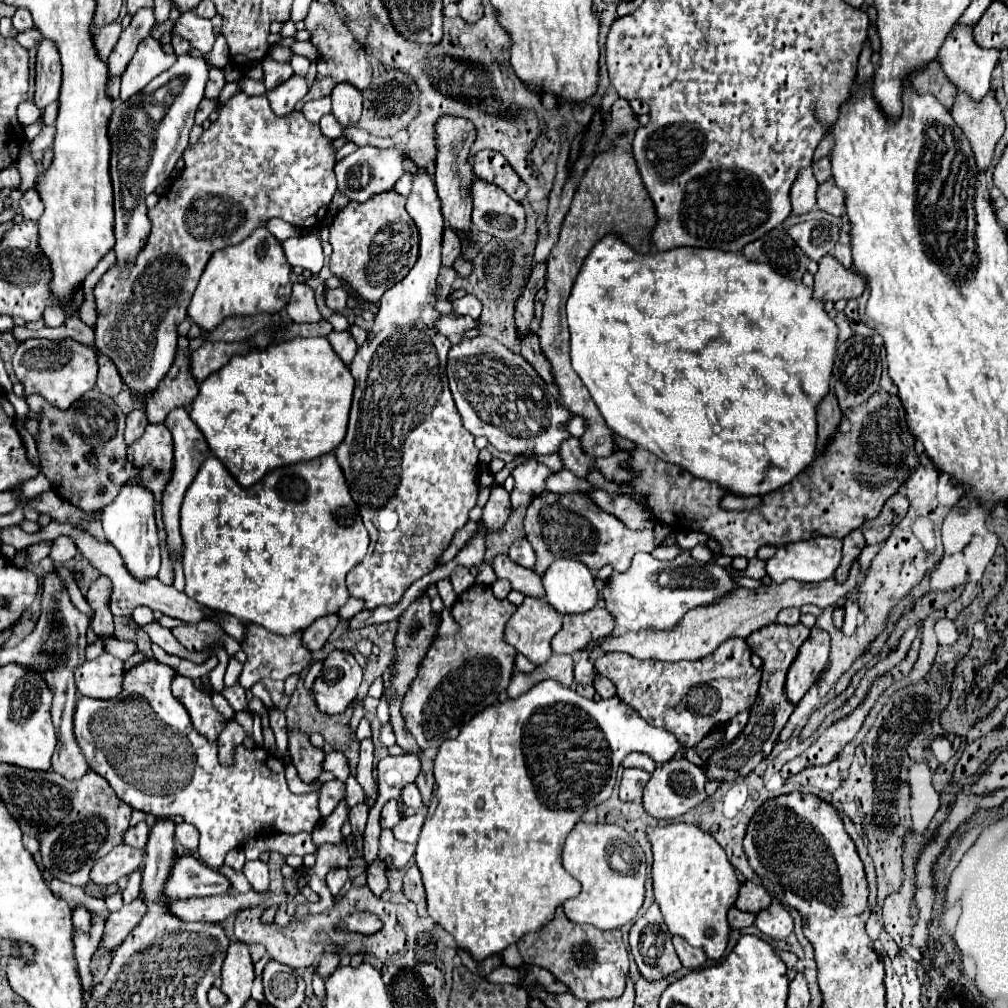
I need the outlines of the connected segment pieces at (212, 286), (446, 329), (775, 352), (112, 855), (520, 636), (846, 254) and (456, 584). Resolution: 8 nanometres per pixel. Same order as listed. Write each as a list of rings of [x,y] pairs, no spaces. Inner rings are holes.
[[[255,229],[239,245],[217,251],[193,293],[189,317],[203,329],[213,331],[223,319],[237,315],[273,315],[283,311],[291,297],[291,265],[285,259],[281,243],[267,231]]]
[[[451,313],[451,315],[441,315],[437,319],[435,327],[437,327],[437,331],[441,331],[441,335],[451,339],[451,337],[463,337],[465,331],[479,327],[479,321]]]
[[[609,235],[601,239],[597,247],[593,247],[593,251],[587,255],[567,301],[567,321],[571,331],[571,365],[581,377],[583,385],[589,389],[591,399],[595,401],[607,427],[615,435],[631,439],[635,445],[641,445],[643,449],[655,453],[667,463],[683,467],[697,479],[717,483],[727,493],[739,497],[767,495],[781,489],[785,483],[791,483],[791,479],[795,479],[815,459],[817,403],[821,403],[821,399],[829,393],[839,335],[835,321],[831,321],[823,305],[823,301],[813,299],[813,291],[803,283],[795,283],[793,279],[775,273],[769,265],[751,263],[743,257],[743,253],[679,247],[655,255],[637,255],[623,241]]]
[[[117,845],[113,851],[105,855],[99,863],[91,867],[91,881],[97,885],[111,885],[117,883],[123,875],[133,873],[143,863],[143,851],[129,847],[129,845]]]
[[[525,597],[509,619],[509,645],[531,663],[541,665],[551,657],[551,639],[561,629],[561,615],[545,599]]]
[[[841,233],[841,237],[839,237],[839,241],[837,241],[837,245],[835,245],[835,249],[833,249],[833,255],[835,255],[835,259],[839,261],[839,263],[843,263],[847,269],[851,269],[851,265],[853,265],[853,259],[851,259],[851,247],[849,247],[849,243],[851,243],[851,239],[849,239],[849,233]]]
[[[458,566],[450,575],[450,581],[457,597],[475,583],[475,577],[464,566]]]

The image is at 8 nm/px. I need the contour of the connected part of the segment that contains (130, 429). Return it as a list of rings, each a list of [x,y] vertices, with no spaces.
[[[135,407],[129,415],[127,415],[127,427],[125,427],[125,441],[127,445],[131,445],[135,439],[139,439],[147,427],[147,415],[143,411],[143,407]]]

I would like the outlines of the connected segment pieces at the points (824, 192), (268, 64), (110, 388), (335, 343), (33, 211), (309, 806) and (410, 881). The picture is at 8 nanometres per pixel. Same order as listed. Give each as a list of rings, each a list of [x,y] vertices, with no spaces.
[[[823,183],[817,189],[817,207],[829,215],[843,217],[845,215],[845,193],[833,183]]]
[[[267,57],[261,65],[263,65],[263,83],[265,83],[267,91],[285,83],[293,75],[293,69],[289,63],[277,63],[277,61]]]
[[[99,355],[99,375],[97,375],[97,387],[101,389],[103,395],[115,397],[123,389],[123,381],[117,373],[117,367],[113,361],[105,355]]]
[[[331,331],[331,333],[327,335],[327,339],[329,339],[331,347],[335,349],[335,353],[337,353],[347,365],[351,365],[353,357],[355,357],[355,353],[357,353],[357,345],[355,345],[355,339],[351,337],[351,333],[349,333],[349,331],[343,331],[343,333]]]
[[[37,187],[29,189],[23,199],[19,201],[21,205],[21,213],[25,219],[31,219],[31,221],[37,221],[41,217],[41,197],[37,195]]]
[[[155,659],[141,661],[139,665],[125,671],[121,695],[117,699],[91,699],[81,697],[75,707],[75,737],[87,759],[89,769],[107,779],[115,789],[117,797],[129,807],[153,815],[155,819],[171,819],[181,815],[185,823],[199,831],[199,855],[205,865],[219,867],[227,851],[241,849],[249,837],[259,833],[313,833],[315,825],[321,823],[317,807],[319,793],[293,795],[285,781],[285,765],[267,753],[263,747],[247,749],[243,743],[235,749],[231,765],[221,765],[217,743],[209,743],[193,727],[189,713],[183,703],[171,693],[171,681],[177,671]]]
[[[409,867],[403,875],[403,893],[409,901],[413,901],[417,905],[417,913],[419,917],[425,917],[427,905],[425,905],[425,889],[421,883],[421,873],[417,867]]]

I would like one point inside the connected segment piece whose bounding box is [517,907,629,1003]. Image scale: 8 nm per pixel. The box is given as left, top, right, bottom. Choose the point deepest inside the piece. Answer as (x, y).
(594, 965)

